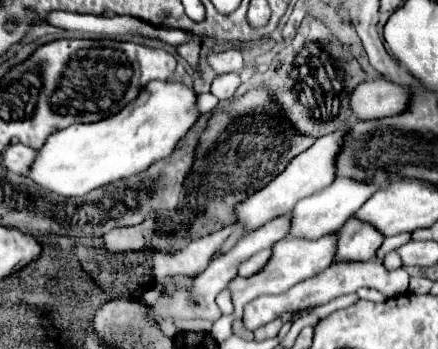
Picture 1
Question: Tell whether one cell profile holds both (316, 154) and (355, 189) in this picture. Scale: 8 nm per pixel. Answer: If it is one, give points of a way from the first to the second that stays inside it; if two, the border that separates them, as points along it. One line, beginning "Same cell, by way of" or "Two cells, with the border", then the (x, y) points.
Two cells, with the border (291, 213), (294, 206), (300, 200), (313, 196), (320, 192), (320, 190), (327, 188), (330, 184), (334, 183), (337, 177)

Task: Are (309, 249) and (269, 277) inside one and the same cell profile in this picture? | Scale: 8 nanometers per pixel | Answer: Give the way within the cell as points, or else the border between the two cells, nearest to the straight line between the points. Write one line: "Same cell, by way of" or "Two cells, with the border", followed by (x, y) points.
Same cell, by way of (289, 260)

